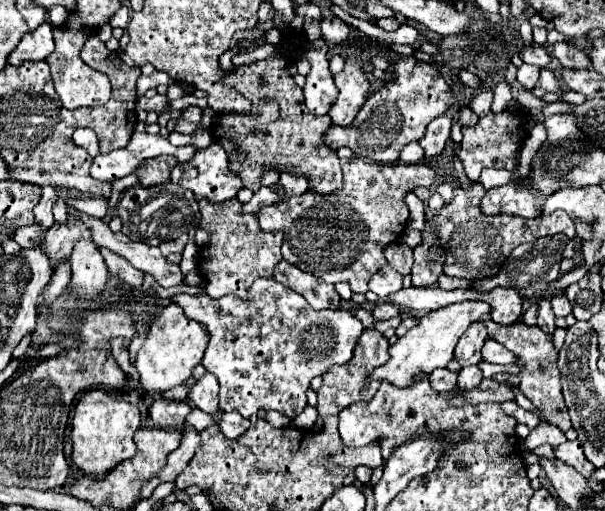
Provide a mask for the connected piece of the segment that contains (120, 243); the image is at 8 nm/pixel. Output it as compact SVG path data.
M69 209L69 213L77 215L79 219L85 219L85 223L89 223L89 227L93 231L93 241L99 247L107 247L109 251L121 255L135 269L151 275L161 287L171 287L171 285L181 285L183 283L183 275L181 275L179 265L177 263L169 263L161 255L159 247L149 247L145 243L133 243L123 233L113 233L109 229L109 225L103 223L101 219L85 215L85 213L79 213L77 209Z

